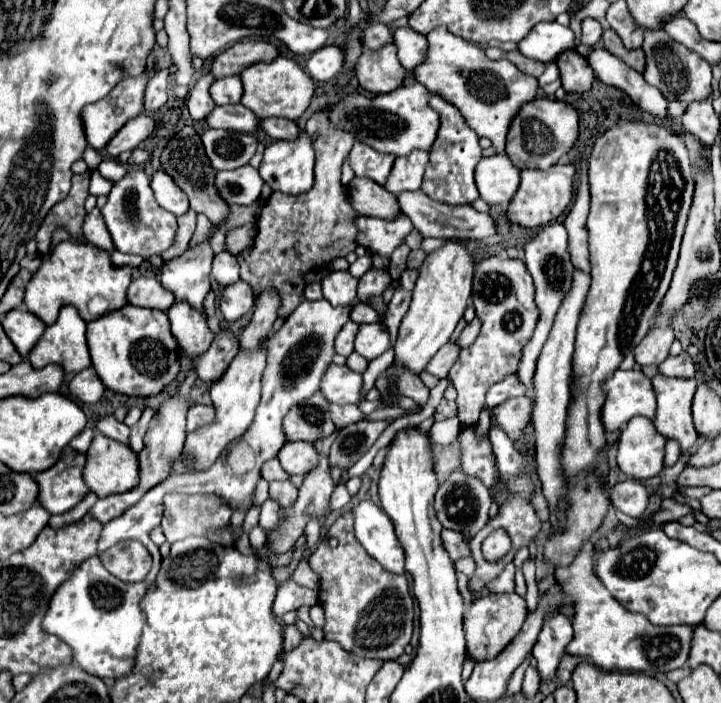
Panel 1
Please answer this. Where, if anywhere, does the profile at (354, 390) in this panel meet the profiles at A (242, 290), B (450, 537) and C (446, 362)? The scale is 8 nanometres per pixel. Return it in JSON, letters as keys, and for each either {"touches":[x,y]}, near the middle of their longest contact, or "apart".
{"A":"apart","B":"apart","C":"apart"}

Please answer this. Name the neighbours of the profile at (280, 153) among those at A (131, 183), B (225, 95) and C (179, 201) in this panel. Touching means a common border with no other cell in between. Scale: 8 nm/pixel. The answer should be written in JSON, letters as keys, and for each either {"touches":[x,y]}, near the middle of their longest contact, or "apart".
{"A":"apart","B":"apart","C":"apart"}

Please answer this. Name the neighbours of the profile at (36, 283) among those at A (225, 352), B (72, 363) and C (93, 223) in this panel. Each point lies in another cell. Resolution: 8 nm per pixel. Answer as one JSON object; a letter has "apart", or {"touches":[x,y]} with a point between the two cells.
{"A":"apart","B":{"touches":[73,307]},"C":{"touches":[98,247]}}

